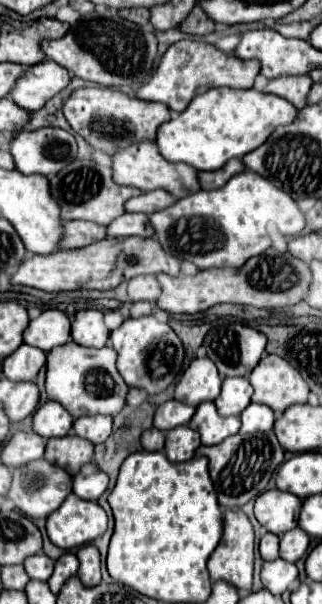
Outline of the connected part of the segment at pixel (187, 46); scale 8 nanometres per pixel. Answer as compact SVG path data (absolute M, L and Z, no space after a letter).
M181 40L181 42L175 42L173 46L169 46L169 50L163 54L159 66L155 68L153 76L149 78L149 82L143 84L135 92L135 96L141 100L161 102L171 112L183 112L197 92L217 88L217 86L247 90L247 88L253 88L253 80L257 74L259 74L259 62L255 62L255 60L243 62L231 54L217 50L211 44L195 42L195 40Z

